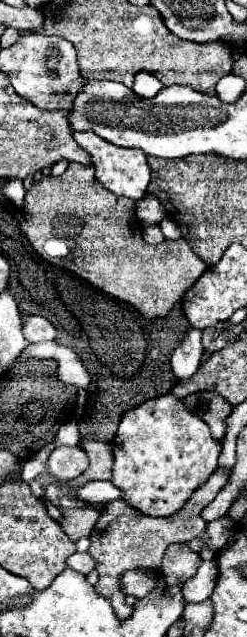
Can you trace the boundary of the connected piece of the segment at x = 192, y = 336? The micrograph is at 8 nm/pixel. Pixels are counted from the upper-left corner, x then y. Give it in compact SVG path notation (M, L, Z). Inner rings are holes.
M190 329L190 331L186 331L180 345L174 349L170 361L172 361L172 371L178 379L192 377L196 373L196 369L200 367L202 353L204 353L200 337L202 337L200 329Z

